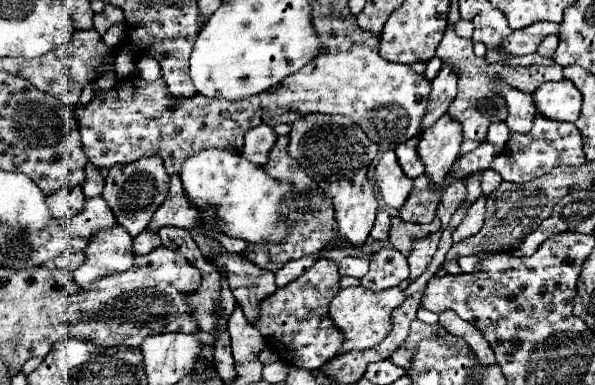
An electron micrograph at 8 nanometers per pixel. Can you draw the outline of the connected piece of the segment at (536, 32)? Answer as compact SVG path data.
M532 23L520 31L514 31L508 39L504 39L502 47L504 47L504 53L500 51L486 51L486 59L488 63L498 63L498 61L504 61L508 57L518 57L518 55L530 55L530 53L536 53L540 41L550 35L550 33L558 33L560 27L556 23Z

